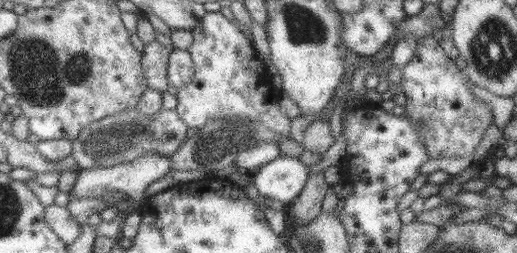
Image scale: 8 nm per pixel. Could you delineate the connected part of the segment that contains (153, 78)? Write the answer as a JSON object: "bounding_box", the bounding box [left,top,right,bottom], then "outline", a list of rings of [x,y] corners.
{"bounding_box":[142,40,173,93],"outline":[[[155,40],[143,52],[142,66],[151,89],[165,93],[170,85],[168,67],[173,50]]]}

